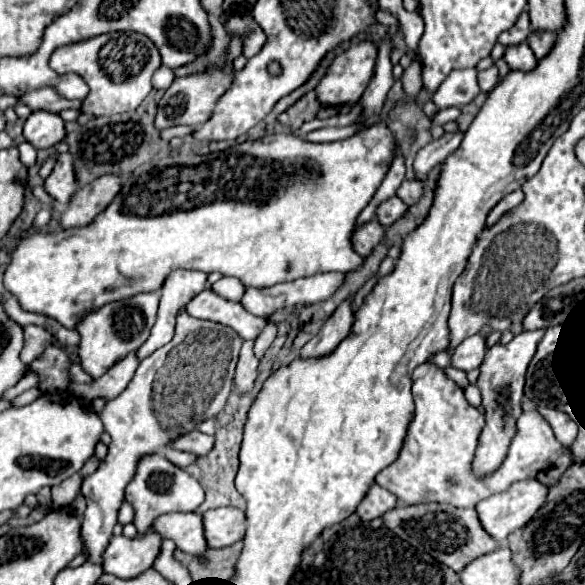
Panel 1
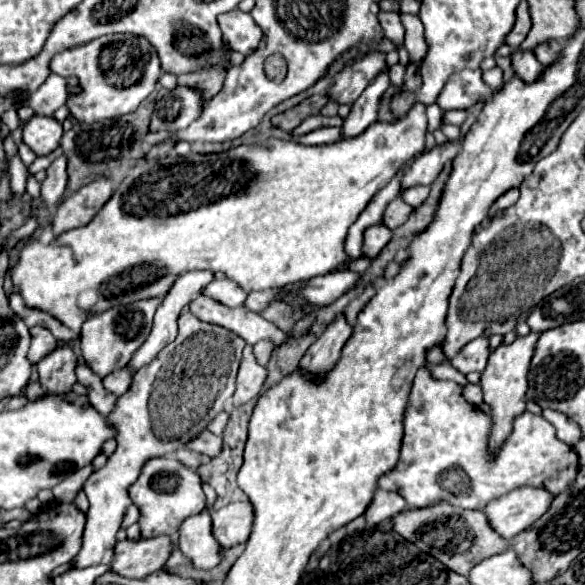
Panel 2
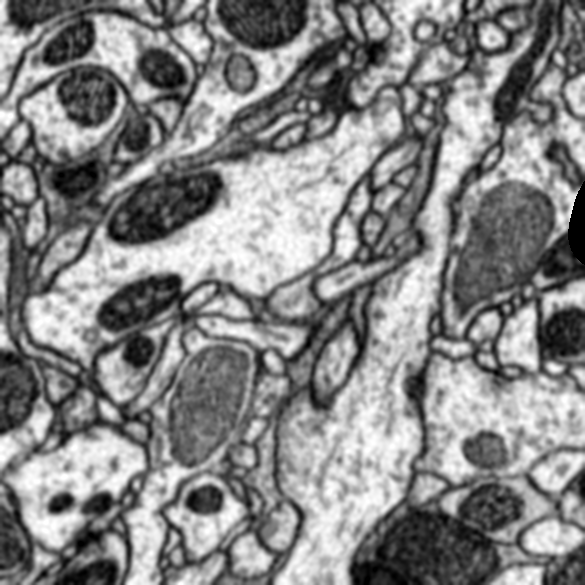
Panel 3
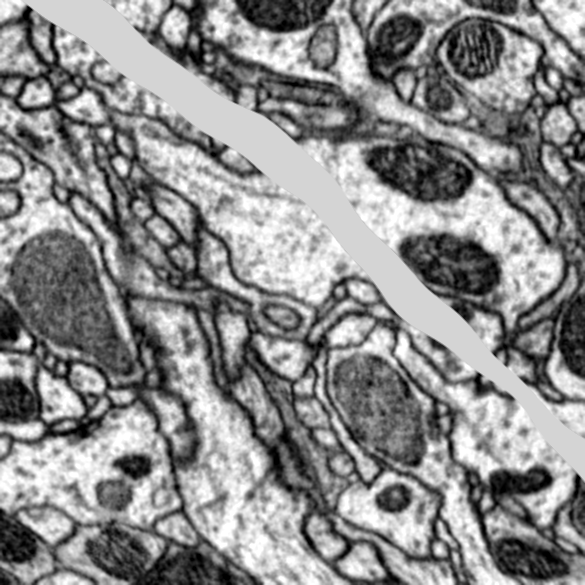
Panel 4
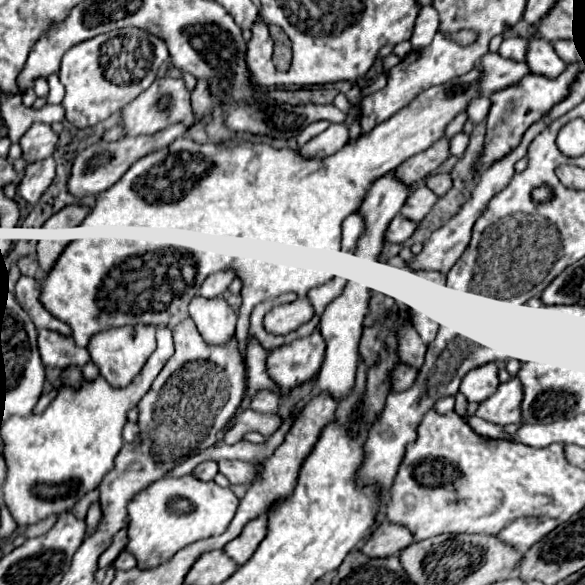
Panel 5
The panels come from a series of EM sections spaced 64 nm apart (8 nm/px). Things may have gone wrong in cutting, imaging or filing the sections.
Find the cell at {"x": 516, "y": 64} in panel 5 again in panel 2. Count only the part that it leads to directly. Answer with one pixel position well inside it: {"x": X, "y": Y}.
{"x": 464, "y": 89}

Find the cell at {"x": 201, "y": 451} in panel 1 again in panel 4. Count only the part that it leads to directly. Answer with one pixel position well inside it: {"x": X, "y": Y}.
{"x": 342, "y": 465}

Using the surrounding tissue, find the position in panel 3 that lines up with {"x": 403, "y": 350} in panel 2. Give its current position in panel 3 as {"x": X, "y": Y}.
{"x": 411, "y": 331}

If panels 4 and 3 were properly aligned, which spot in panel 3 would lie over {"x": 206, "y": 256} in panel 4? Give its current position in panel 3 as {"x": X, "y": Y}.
{"x": 355, "y": 230}

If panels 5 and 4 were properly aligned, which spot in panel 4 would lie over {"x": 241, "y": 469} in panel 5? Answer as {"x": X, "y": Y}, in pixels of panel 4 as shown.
{"x": 325, "y": 466}

